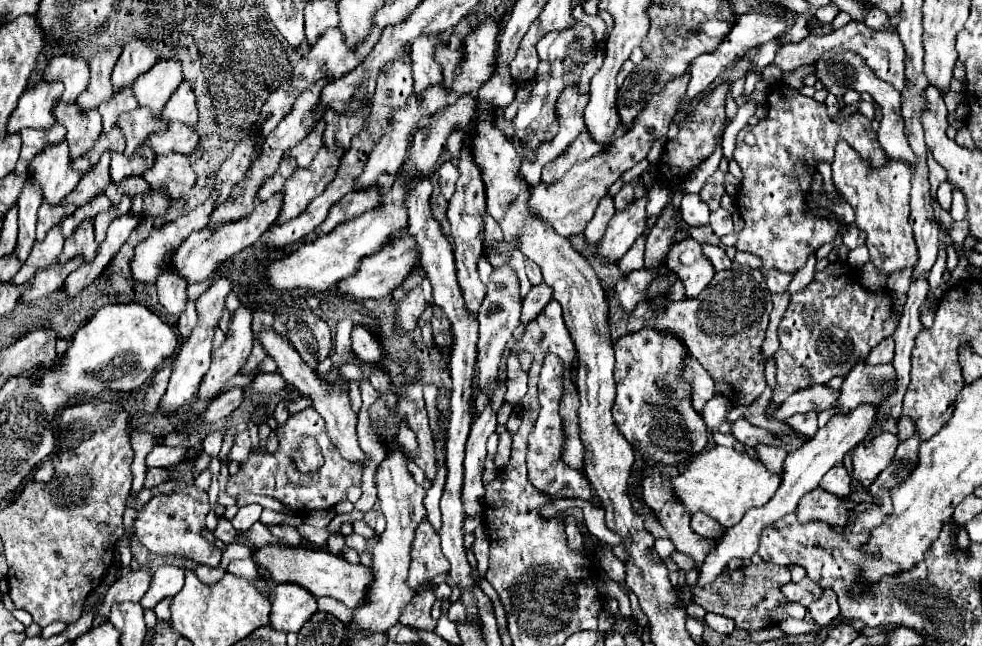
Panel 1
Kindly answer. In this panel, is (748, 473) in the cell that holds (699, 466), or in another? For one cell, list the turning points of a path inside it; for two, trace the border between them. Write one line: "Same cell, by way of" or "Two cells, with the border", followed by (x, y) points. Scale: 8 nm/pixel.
Same cell, by way of (724, 470)

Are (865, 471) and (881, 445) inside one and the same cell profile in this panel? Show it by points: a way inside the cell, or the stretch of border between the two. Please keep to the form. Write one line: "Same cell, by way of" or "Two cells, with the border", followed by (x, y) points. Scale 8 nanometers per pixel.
Same cell, by way of (875, 464)

